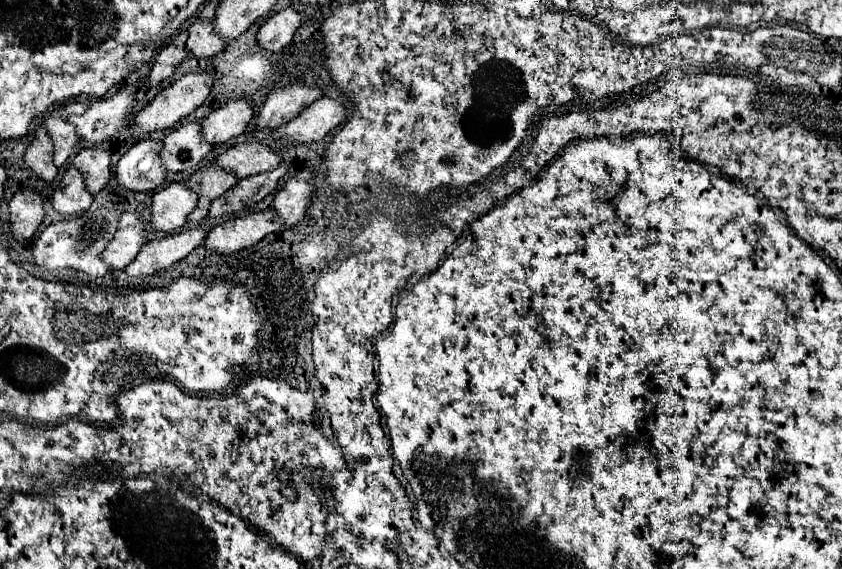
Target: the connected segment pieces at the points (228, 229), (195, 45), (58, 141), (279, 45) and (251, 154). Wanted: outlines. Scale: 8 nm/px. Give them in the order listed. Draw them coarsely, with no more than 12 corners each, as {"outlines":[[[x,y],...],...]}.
{"outlines":[[[270,209],[248,213],[206,235],[206,251],[230,255],[284,227]],[[188,29],[190,57],[208,59],[224,49],[212,29]],[[78,101],[64,104],[44,119],[54,143],[54,165],[70,157],[78,135],[66,117],[84,113]],[[284,9],[262,23],[256,43],[282,51],[300,27],[302,15]],[[260,141],[230,147],[212,165],[238,179],[276,169],[280,155]]]}

